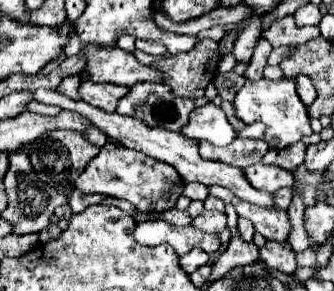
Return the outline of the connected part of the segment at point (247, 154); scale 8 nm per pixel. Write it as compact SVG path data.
M239 136L225 148L215 147L208 141L199 143L199 153L204 159L230 163L230 165L241 169L252 165L252 163L260 162L268 149L269 145L264 140L254 140Z

